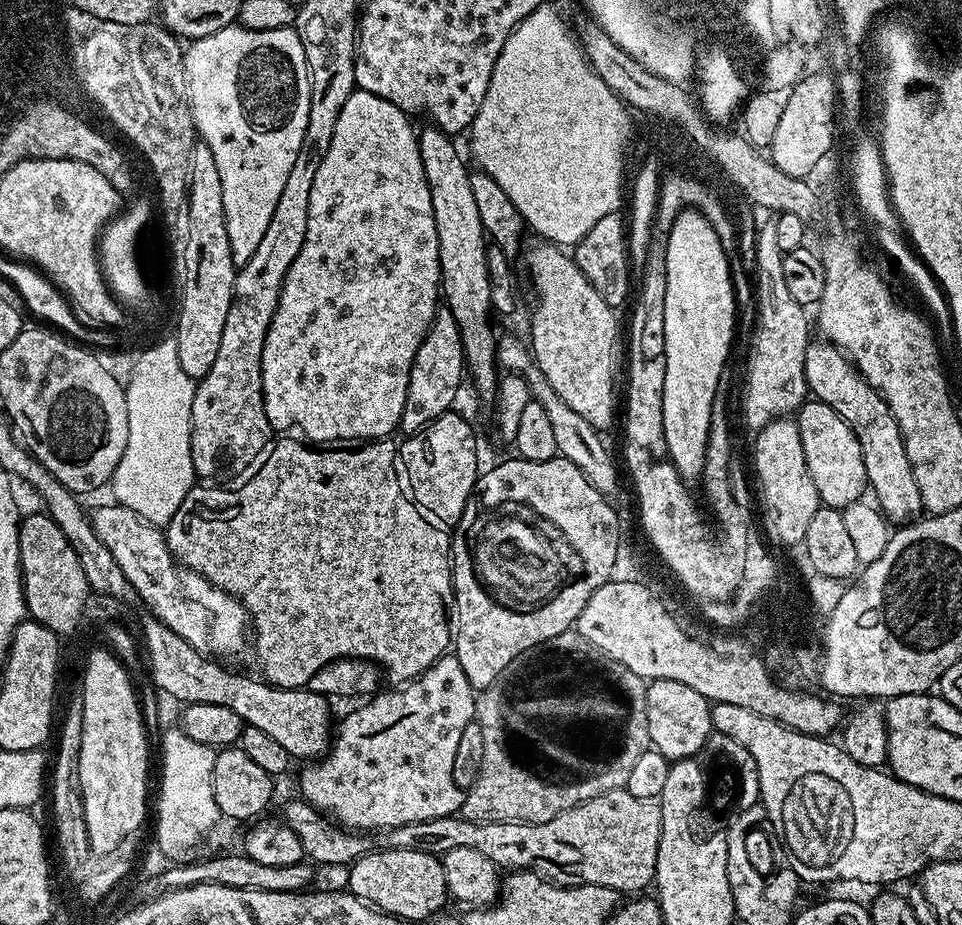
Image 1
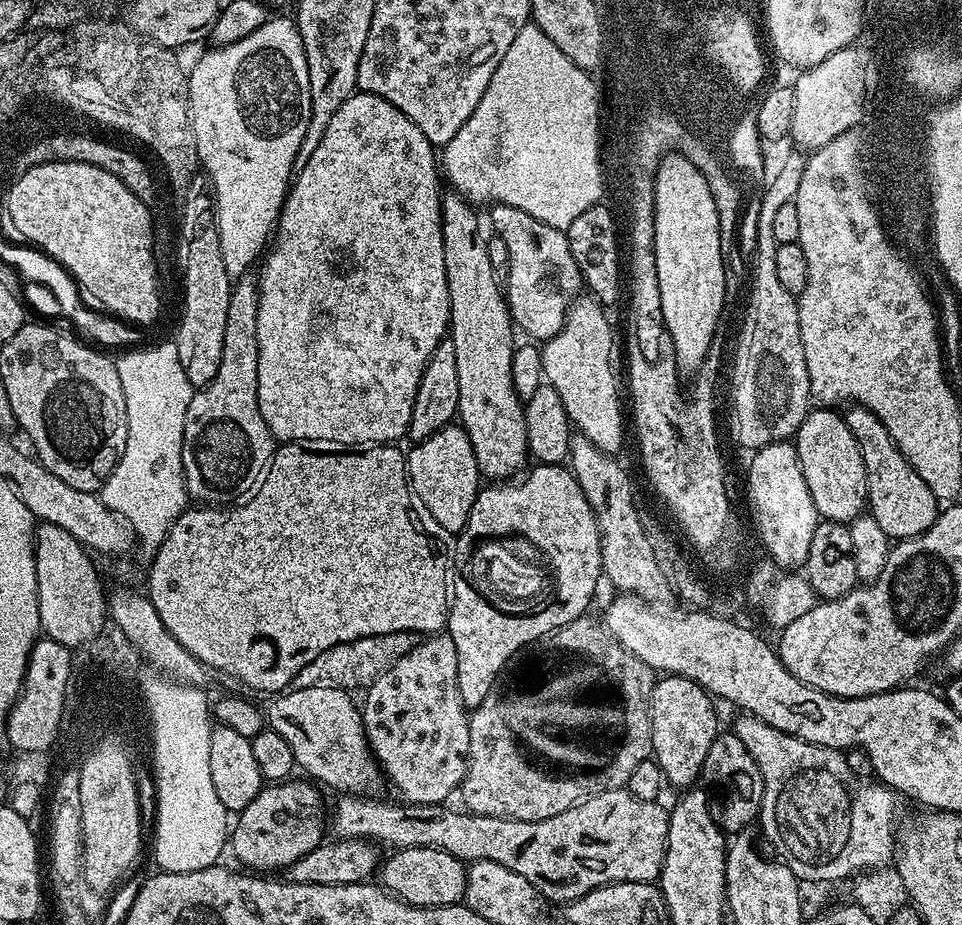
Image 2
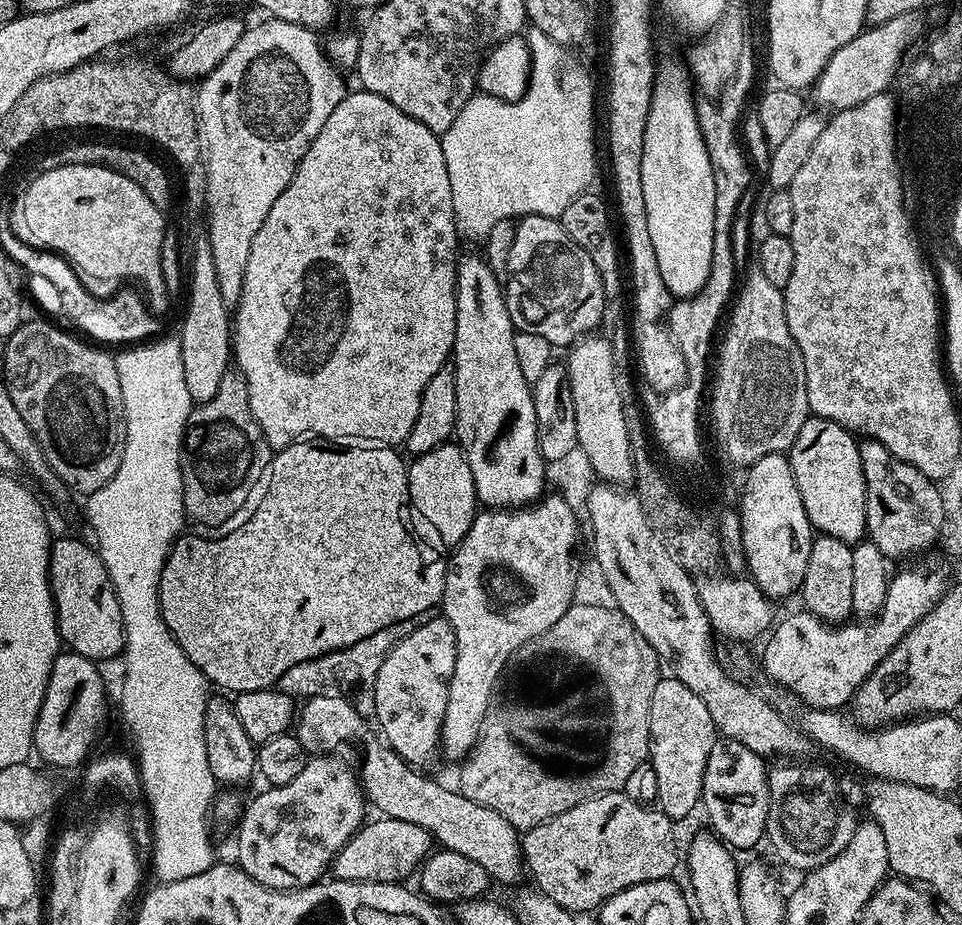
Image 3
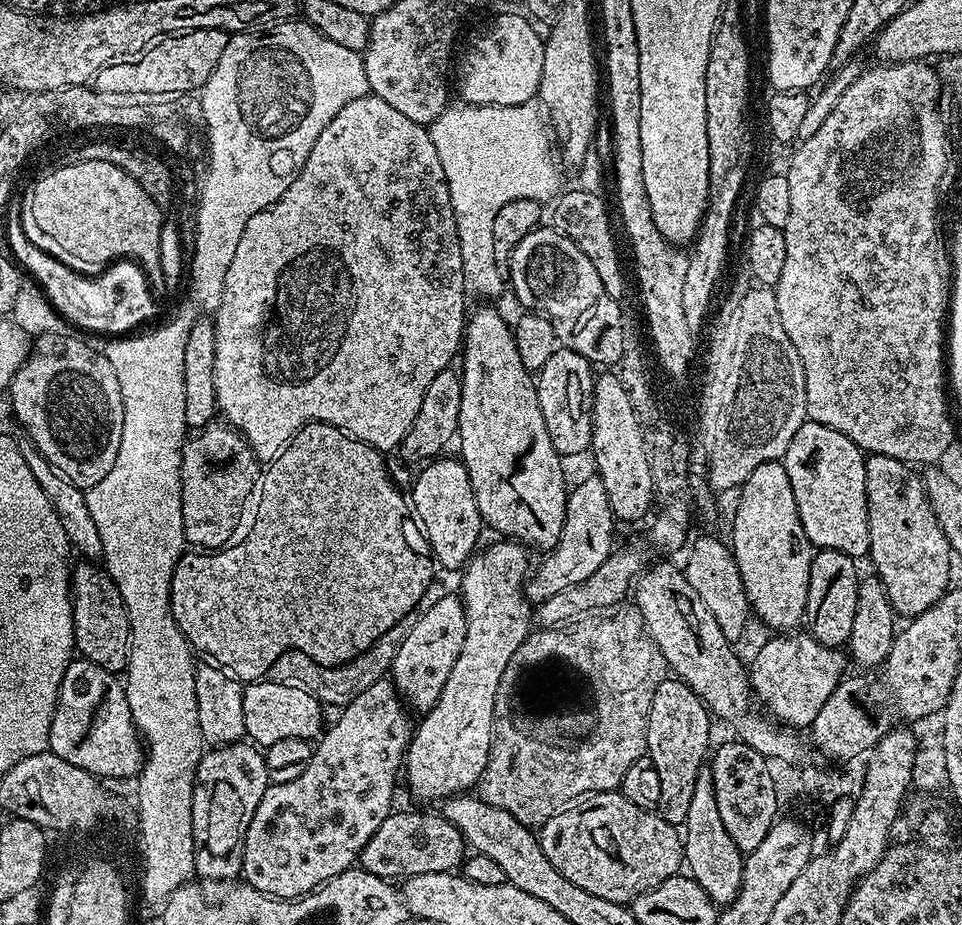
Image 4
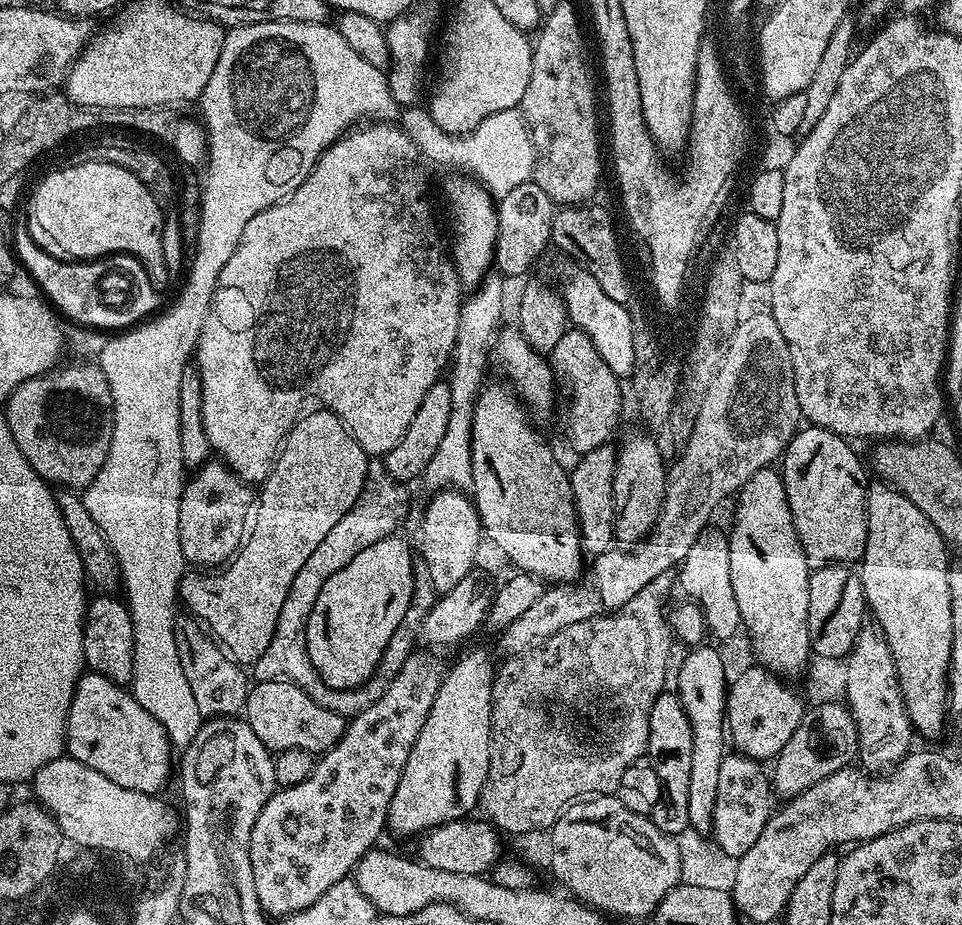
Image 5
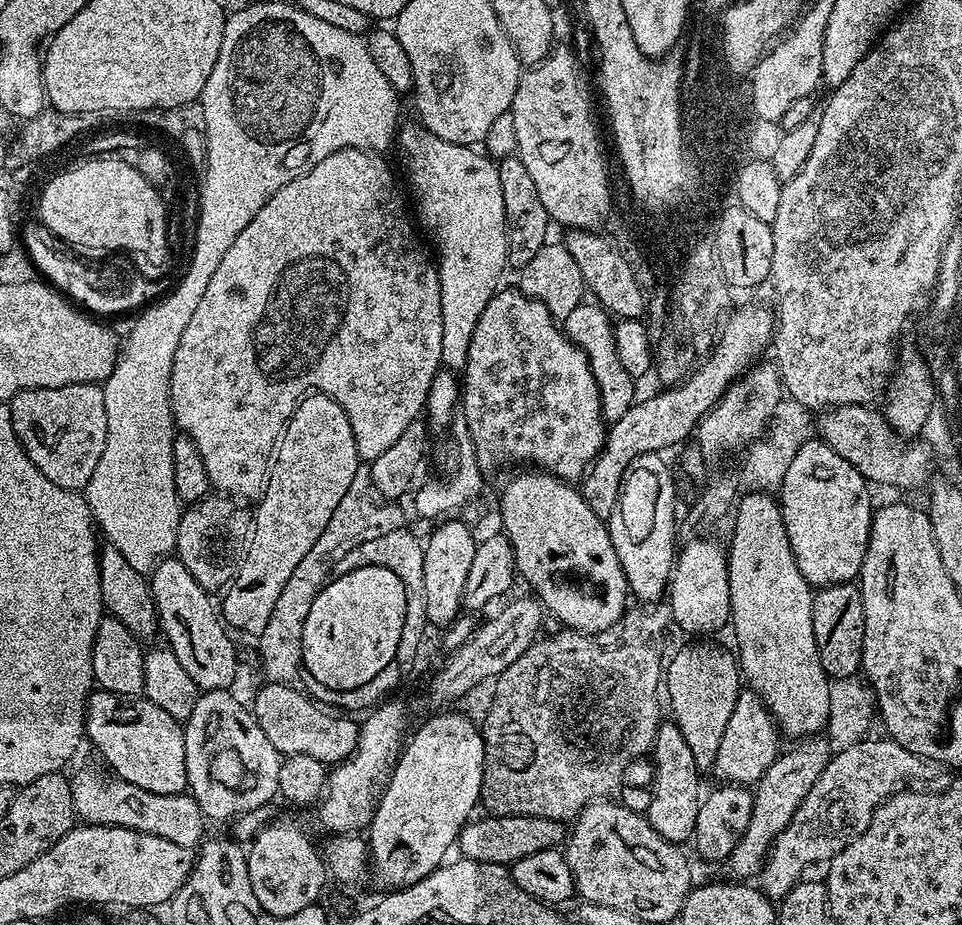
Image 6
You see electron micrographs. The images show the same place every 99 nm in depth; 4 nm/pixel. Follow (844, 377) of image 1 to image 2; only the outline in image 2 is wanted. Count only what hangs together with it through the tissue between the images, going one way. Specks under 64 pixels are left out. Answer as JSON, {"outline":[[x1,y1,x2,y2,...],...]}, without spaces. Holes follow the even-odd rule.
{"outline":[[852,406,849,412,843,413,846,426,850,426,850,434,854,434,854,442,858,442,862,462,866,466,868,475,868,499,867,507,870,514,886,530,890,538,903,538,906,536,917,536,928,529,936,521,938,515,938,501,936,496,918,478,914,466,898,450,894,438,878,422,878,416,859,406]]}

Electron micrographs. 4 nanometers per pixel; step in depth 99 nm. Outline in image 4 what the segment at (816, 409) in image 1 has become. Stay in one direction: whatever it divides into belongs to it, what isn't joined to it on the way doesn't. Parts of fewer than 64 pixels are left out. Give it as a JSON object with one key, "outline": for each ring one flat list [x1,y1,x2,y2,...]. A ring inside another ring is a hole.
{"outline":[[805,419,782,458,786,478,794,490,798,518,813,549,829,548,853,558,867,557,870,546,866,456,846,434]]}

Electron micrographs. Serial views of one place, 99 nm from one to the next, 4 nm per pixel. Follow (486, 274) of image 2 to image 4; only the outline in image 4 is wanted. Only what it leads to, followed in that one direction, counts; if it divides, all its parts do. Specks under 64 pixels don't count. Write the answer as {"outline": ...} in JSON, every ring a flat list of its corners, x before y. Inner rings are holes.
{"outline":[[480,308,473,316,471,313,464,326,462,360,463,356,458,456,468,468,480,519,487,527,489,524,494,531,501,532,501,537,519,542,529,549,551,550,562,534,570,487,563,480,559,466,561,457,554,450,552,428,538,406,533,373,524,365,518,354,516,337,510,324,492,308]]}

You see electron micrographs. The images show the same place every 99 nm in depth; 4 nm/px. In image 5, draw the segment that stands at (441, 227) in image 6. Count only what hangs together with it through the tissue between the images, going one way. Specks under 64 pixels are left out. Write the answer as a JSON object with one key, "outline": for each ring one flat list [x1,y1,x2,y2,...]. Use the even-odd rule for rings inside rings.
{"outline":[[475,179,452,180,448,184,448,204,452,207,453,218,456,219,456,241,450,244,452,262,456,265,461,285,476,288,493,267,496,255,498,218,494,197]]}

